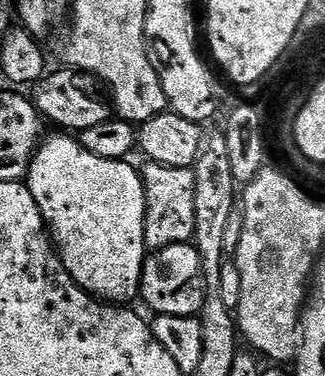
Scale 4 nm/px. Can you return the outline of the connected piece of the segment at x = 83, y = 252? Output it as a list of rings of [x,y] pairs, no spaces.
[[[54,132],[54,135],[47,137],[45,141],[39,145],[34,159],[30,162],[30,172],[26,175],[24,181],[30,187],[32,196],[36,200],[36,204],[42,213],[42,219],[46,221],[46,229],[58,251],[59,258],[62,259],[64,268],[72,276],[72,280],[76,280],[76,284],[82,290],[86,290],[89,294],[93,294],[95,298],[107,304],[130,304],[133,298],[139,297],[142,288],[142,265],[146,263],[146,189],[142,183],[141,173],[137,169],[133,170],[126,160],[108,160],[100,156],[92,156],[92,152],[88,152],[81,144],[77,137],[67,136],[62,132]]]

